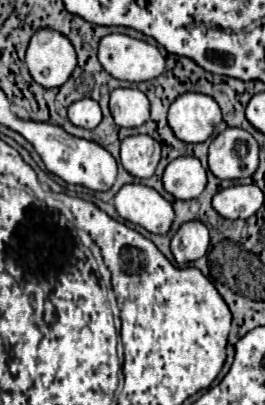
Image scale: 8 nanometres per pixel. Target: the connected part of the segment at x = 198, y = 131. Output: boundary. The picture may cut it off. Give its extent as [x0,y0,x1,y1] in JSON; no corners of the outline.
[168,94,222,144]

